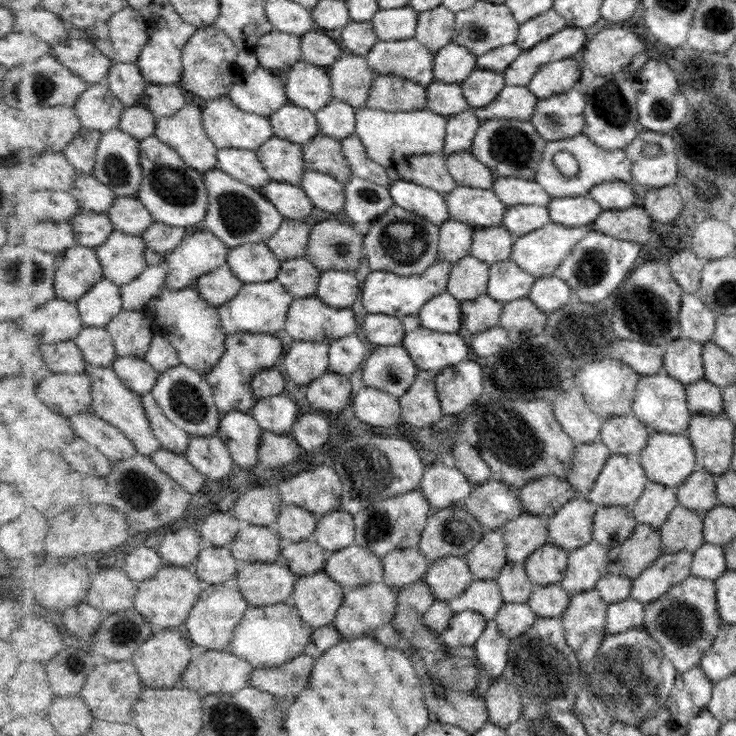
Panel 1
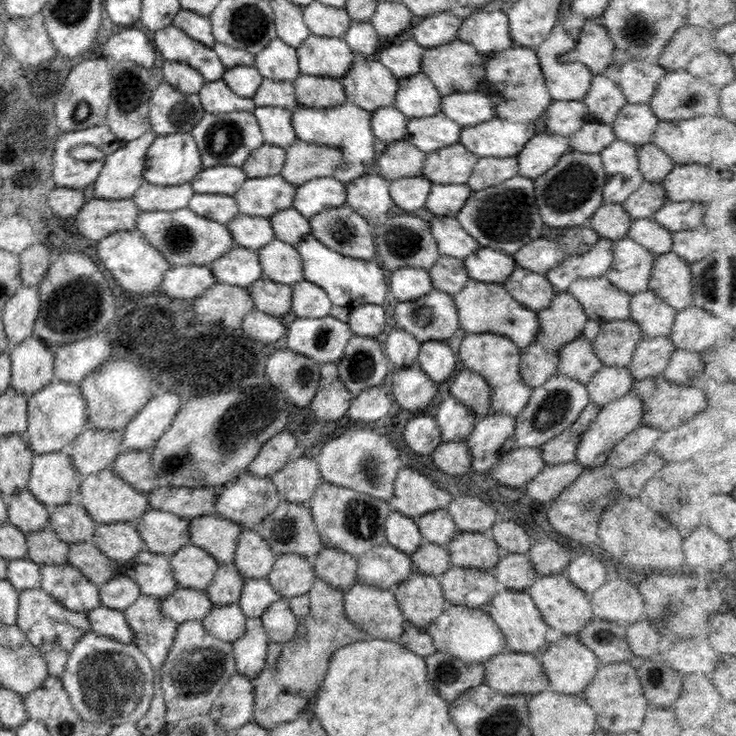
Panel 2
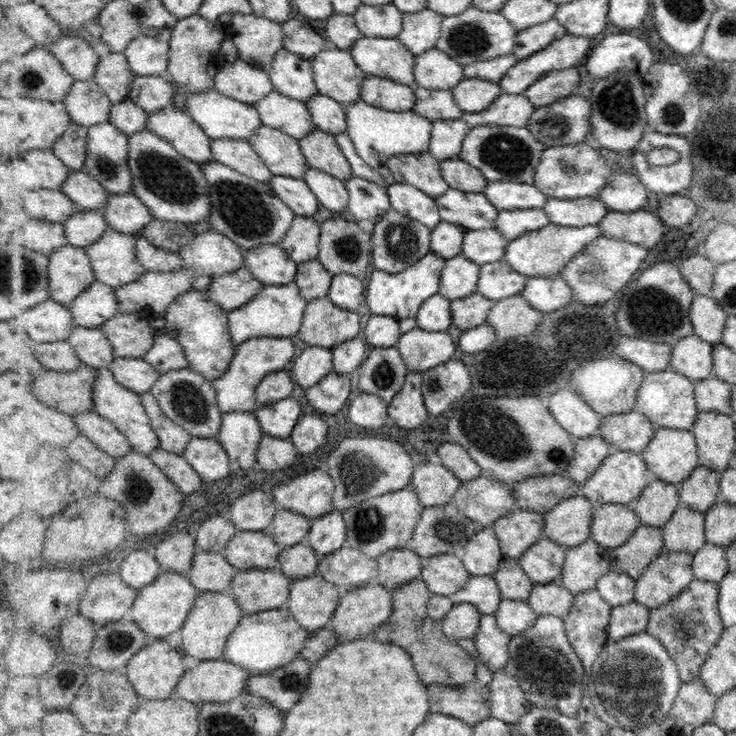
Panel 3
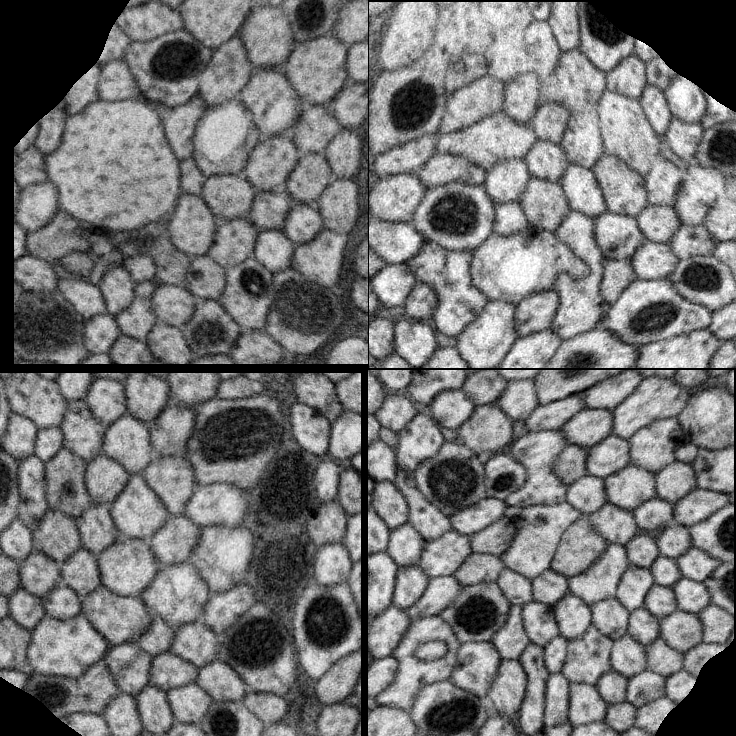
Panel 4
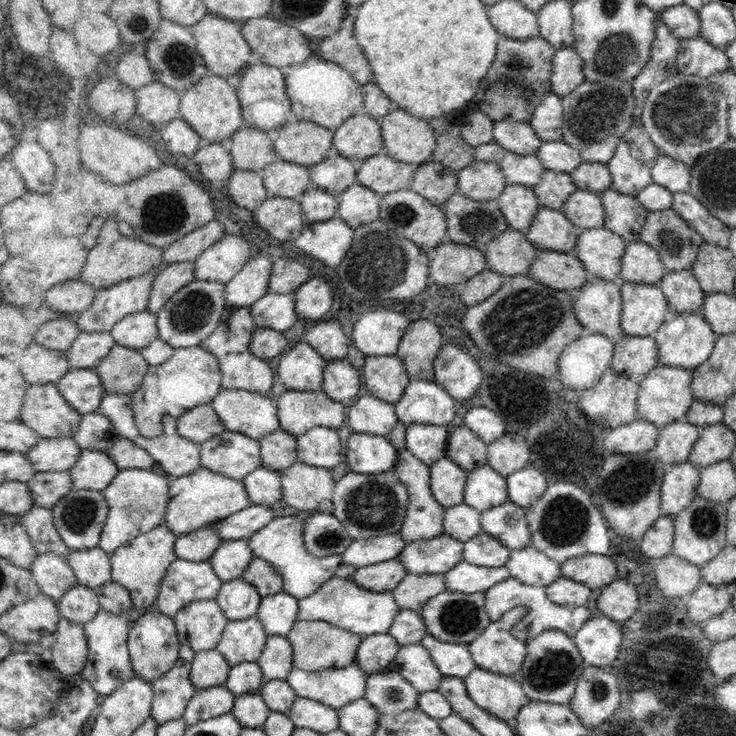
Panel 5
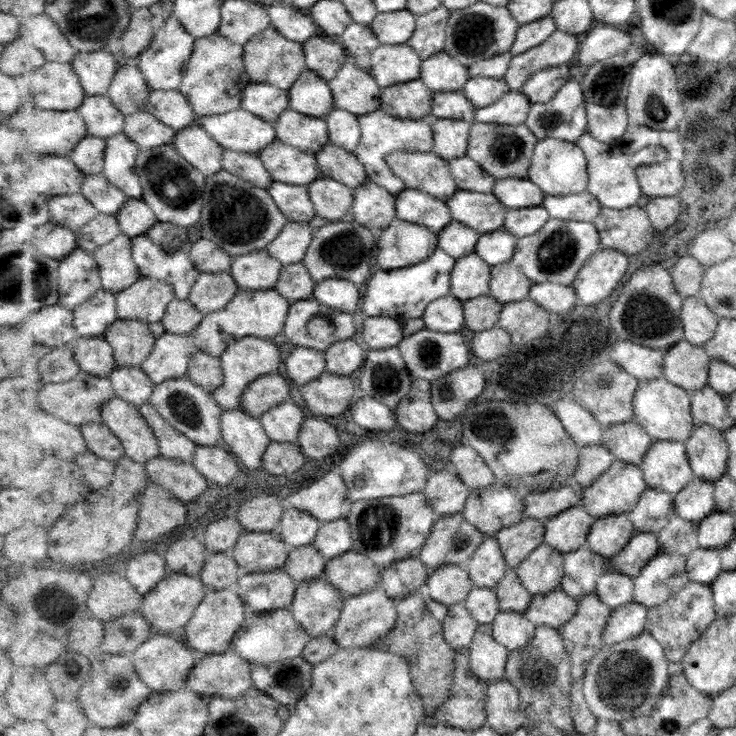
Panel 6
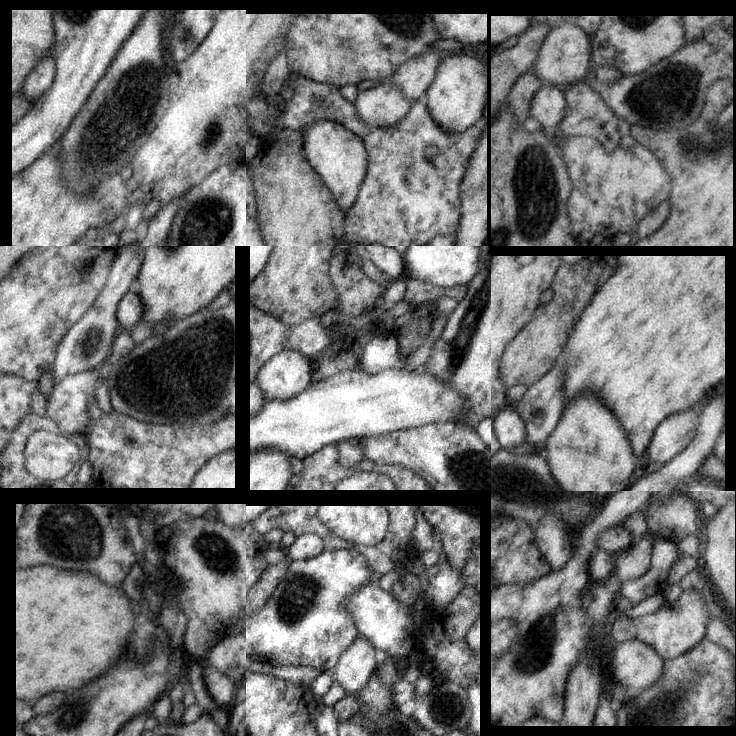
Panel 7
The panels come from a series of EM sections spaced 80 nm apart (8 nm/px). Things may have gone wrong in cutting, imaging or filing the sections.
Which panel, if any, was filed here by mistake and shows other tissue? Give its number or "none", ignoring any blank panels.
7

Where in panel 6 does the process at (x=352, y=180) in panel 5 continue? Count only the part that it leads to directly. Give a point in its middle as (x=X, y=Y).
(x=306, y=563)

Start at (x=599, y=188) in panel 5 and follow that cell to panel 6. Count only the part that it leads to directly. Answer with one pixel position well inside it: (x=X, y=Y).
(x=556, y=609)

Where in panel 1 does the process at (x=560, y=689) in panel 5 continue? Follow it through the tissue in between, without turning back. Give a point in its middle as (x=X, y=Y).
(x=612, y=111)

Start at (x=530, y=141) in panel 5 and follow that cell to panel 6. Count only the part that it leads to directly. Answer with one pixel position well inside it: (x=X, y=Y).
(x=461, y=627)

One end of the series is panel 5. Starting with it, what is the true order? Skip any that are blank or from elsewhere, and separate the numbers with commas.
5, 4, 1, 3, 2, 6

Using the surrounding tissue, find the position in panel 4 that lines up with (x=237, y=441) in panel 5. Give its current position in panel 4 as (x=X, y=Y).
(x=517, y=353)

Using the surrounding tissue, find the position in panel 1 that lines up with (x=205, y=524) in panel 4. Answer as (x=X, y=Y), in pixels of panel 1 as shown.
(x=597, y=416)

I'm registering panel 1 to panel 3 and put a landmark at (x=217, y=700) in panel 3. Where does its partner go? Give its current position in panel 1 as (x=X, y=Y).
(x=223, y=691)

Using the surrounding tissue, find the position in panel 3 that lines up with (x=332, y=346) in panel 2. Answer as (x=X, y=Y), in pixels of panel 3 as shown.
(x=412, y=358)

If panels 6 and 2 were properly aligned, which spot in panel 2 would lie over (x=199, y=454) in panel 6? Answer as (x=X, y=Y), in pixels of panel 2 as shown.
(x=534, y=460)

